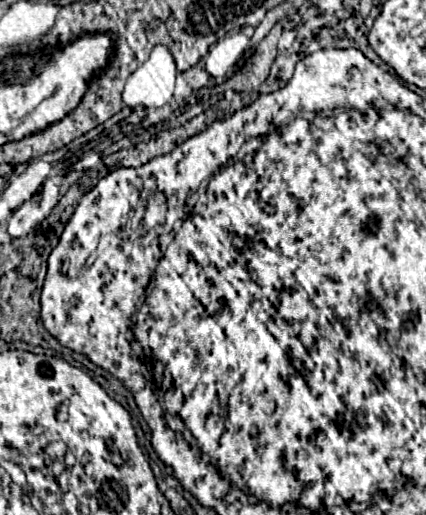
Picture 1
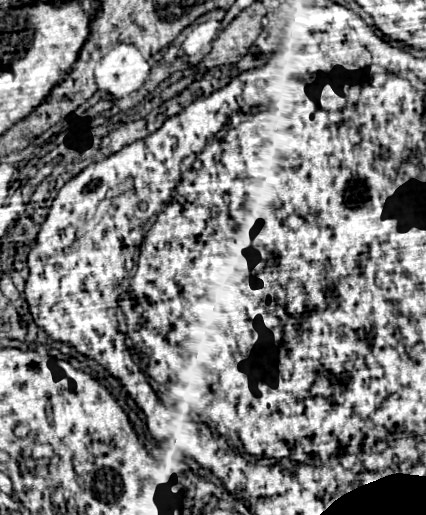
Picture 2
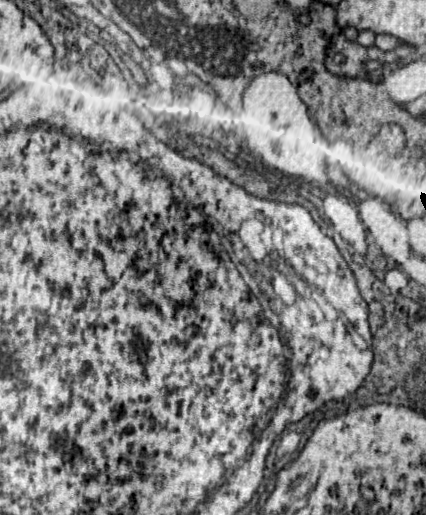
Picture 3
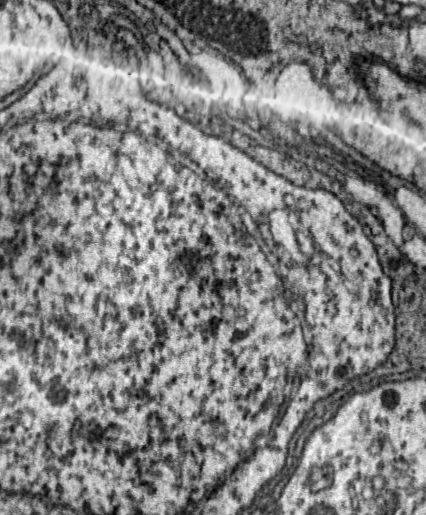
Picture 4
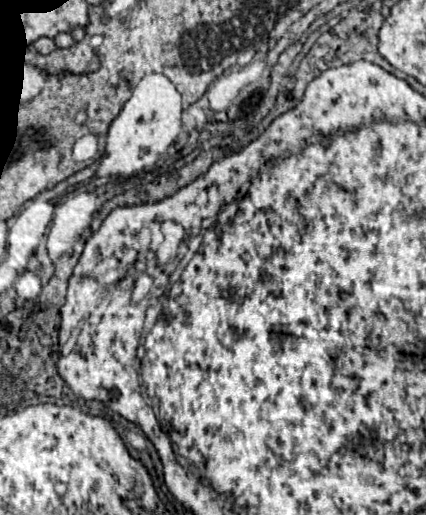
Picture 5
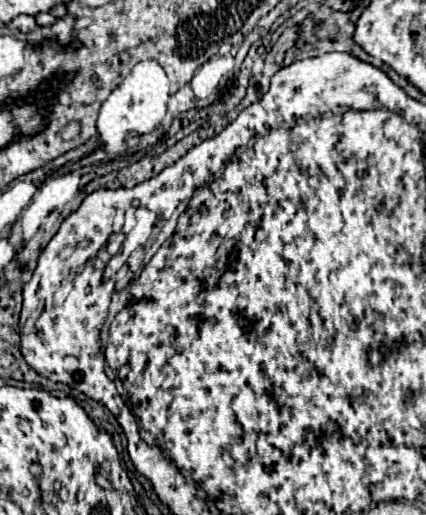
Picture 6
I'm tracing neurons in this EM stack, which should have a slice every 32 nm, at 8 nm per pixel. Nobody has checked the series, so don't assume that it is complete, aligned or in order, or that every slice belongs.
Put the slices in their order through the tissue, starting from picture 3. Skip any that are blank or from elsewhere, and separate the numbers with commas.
3, 5, 6, 4, 1, 2

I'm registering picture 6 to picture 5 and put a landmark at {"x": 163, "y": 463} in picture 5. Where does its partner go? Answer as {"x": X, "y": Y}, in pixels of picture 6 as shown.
{"x": 126, "y": 437}

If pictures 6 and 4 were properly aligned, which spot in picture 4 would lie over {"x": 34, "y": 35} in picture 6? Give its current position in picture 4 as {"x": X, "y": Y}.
{"x": 400, "y": 26}

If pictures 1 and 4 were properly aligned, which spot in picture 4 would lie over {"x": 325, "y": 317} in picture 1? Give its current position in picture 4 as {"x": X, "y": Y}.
{"x": 108, "y": 338}

